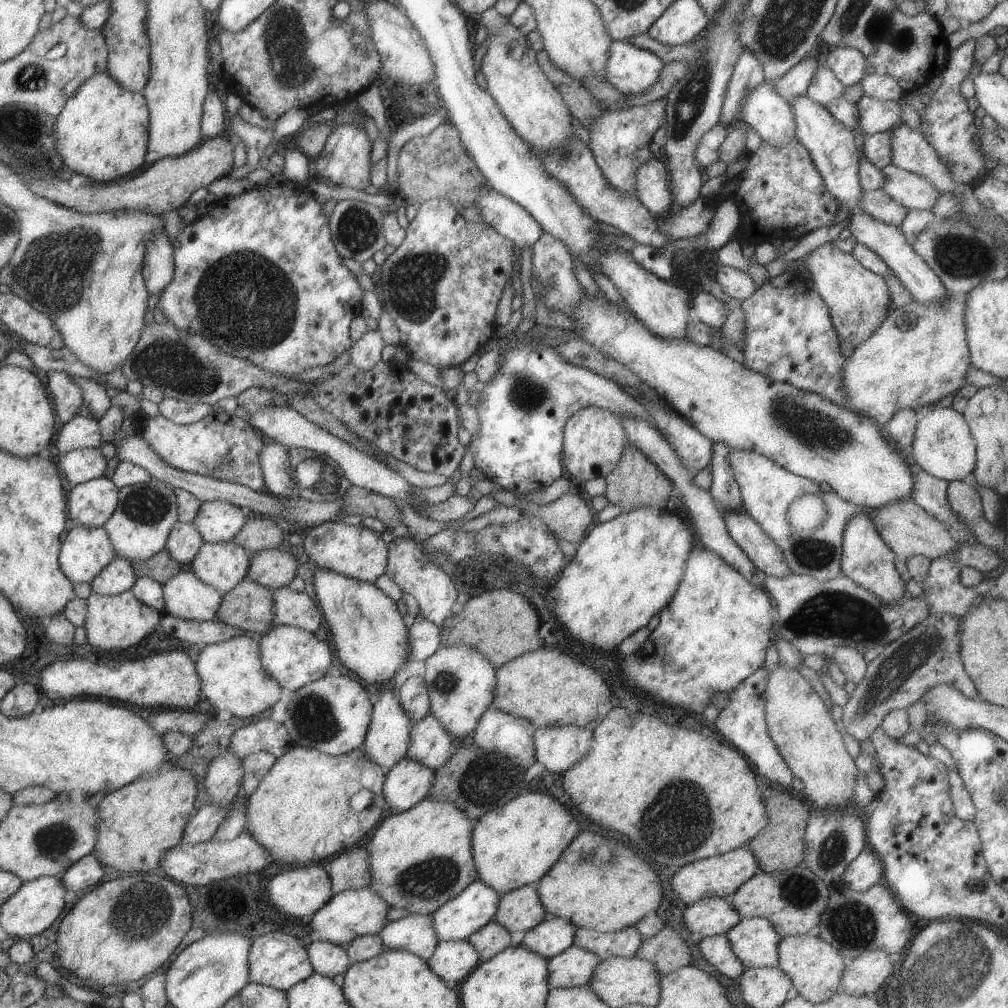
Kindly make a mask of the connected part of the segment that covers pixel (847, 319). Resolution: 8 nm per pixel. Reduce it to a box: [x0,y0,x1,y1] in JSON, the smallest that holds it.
[800,243,893,347]

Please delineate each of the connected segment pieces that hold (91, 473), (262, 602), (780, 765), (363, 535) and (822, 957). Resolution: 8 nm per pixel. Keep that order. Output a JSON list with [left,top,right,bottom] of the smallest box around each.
[[58,448,107,486],[214,577,274,637],[714,666,793,792],[305,518,388,583],[778,935,845,1003]]

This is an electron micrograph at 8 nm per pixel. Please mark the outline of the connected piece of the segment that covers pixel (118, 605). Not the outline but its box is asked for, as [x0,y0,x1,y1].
[84,590,161,650]

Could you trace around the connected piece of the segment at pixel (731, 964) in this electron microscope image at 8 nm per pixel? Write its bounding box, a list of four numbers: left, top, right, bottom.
[698,934,745,981]

